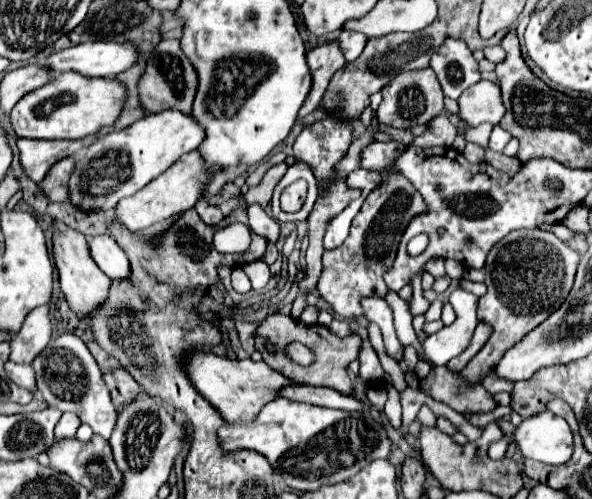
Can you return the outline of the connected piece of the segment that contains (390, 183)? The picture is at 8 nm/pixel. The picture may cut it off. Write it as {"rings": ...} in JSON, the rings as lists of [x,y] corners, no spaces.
{"rings":[[[388,175],[388,179],[384,179],[384,187],[378,187],[378,191],[372,191],[366,197],[360,213],[352,219],[350,235],[342,247],[324,251],[324,269],[318,279],[318,291],[322,299],[330,303],[334,313],[346,319],[362,319],[362,299],[386,297],[388,287],[382,275],[396,259],[398,243],[408,219],[412,219],[412,215],[420,215],[420,211],[424,211],[424,201],[402,175]]]}

